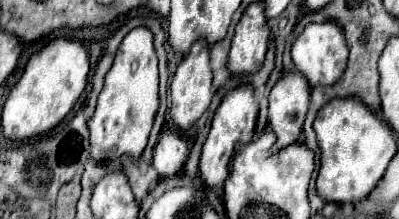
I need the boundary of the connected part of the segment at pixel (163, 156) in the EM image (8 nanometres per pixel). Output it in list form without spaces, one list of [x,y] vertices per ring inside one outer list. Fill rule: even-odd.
[[[164,128],[154,148],[154,168],[160,174],[160,178],[172,176],[178,170],[182,170],[186,158],[188,158],[186,140],[178,132]]]

